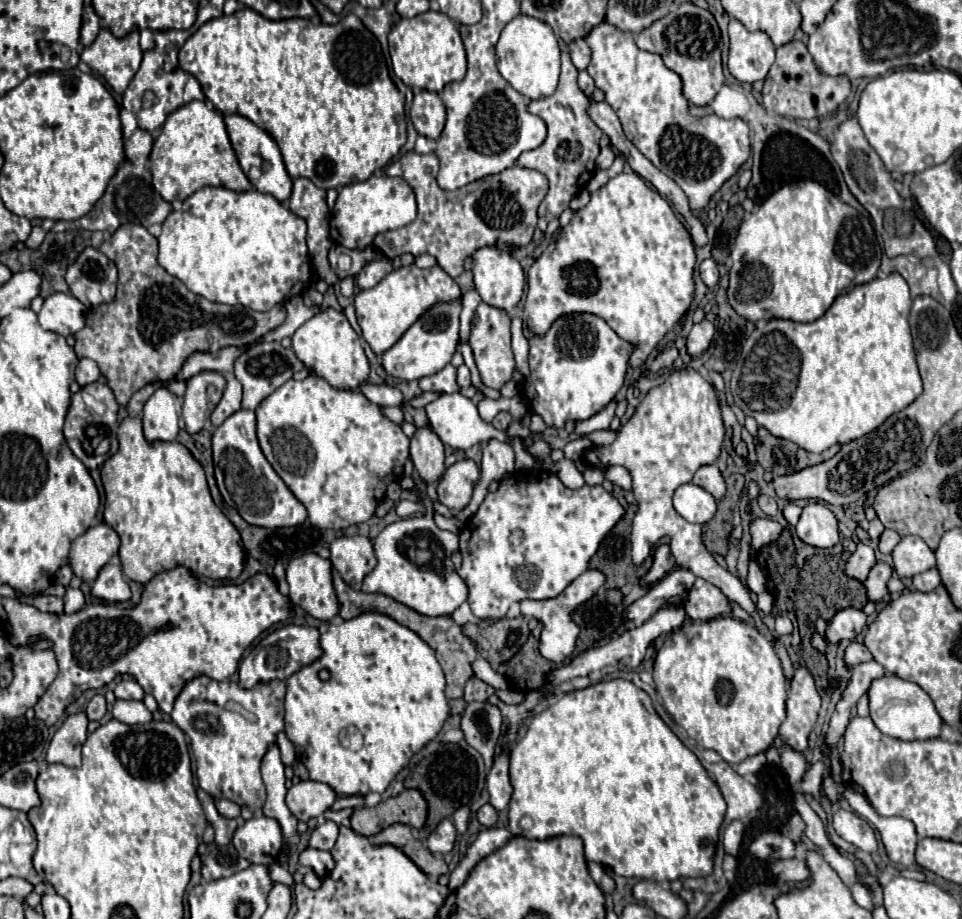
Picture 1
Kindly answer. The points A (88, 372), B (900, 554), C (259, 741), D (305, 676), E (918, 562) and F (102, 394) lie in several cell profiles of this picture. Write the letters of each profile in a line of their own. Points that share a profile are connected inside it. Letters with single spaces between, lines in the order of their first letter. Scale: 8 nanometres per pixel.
A
B E
C
D
F

